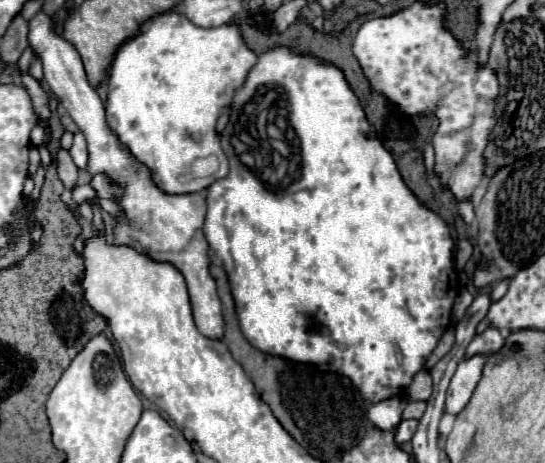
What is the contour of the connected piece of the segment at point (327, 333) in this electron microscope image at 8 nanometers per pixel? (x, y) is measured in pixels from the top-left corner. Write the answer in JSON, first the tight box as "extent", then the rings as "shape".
{"extent":[203,47,457,403],"shape":[[[285,47],[259,55],[259,61],[249,71],[247,81],[235,91],[231,119],[221,131],[221,147],[229,159],[229,175],[207,189],[207,217],[203,231],[211,251],[223,261],[237,305],[239,327],[255,349],[267,355],[295,359],[295,363],[315,363],[315,367],[323,367],[323,371],[345,375],[351,383],[355,383],[367,403],[379,403],[401,395],[411,385],[413,377],[425,367],[427,355],[431,355],[435,343],[439,343],[451,323],[451,307],[457,297],[457,285],[453,279],[453,239],[447,223],[417,201],[403,183],[391,153],[381,145],[381,141],[371,139],[365,133],[369,133],[365,113],[337,67],[315,57],[293,55]]]}

